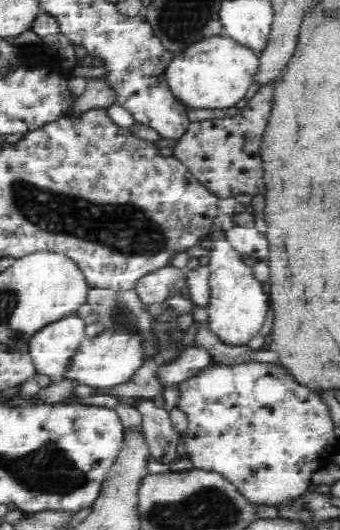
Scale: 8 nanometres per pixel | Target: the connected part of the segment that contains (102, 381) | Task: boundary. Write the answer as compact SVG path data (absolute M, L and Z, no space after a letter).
M106 330L94 339L86 338L79 345L77 352L72 355L70 363L65 367L63 379L73 381L77 386L93 386L96 388L111 389L123 385L131 380L142 365L141 342L131 334L113 333Z

